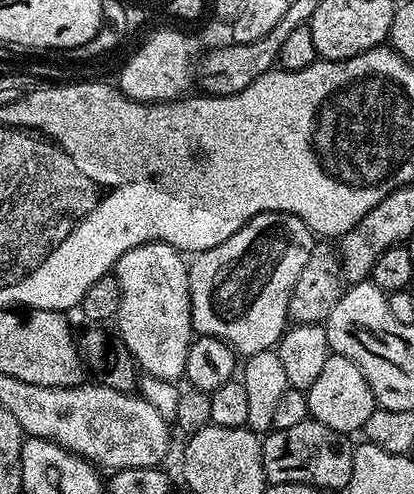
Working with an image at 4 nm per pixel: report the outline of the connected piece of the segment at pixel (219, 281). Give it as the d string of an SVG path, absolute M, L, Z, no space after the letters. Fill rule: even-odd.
M267 210L264 214L258 214L250 218L246 224L241 227L237 232L233 232L233 236L229 236L229 240L225 240L225 244L217 244L217 248L209 248L208 250L198 251L190 259L189 269L187 275L189 276L189 296L191 297L191 329L196 335L204 338L216 338L221 340L225 344L229 344L231 349L235 351L236 355L246 356L249 354L256 354L257 352L265 352L272 348L278 347L279 340L283 336L283 331L287 329L289 325L289 319L287 313L289 312L289 296L295 291L295 285L297 284L297 276L301 276L301 268L305 268L305 264L309 261L309 252L314 248L316 239L313 237L313 231L310 230L307 225L304 224L297 216L292 214L282 214L276 210ZM269 224L271 228L275 228L275 234L283 234L287 232L289 234L289 246L283 254L283 258L279 260L279 264L275 266L273 272L269 272Z

